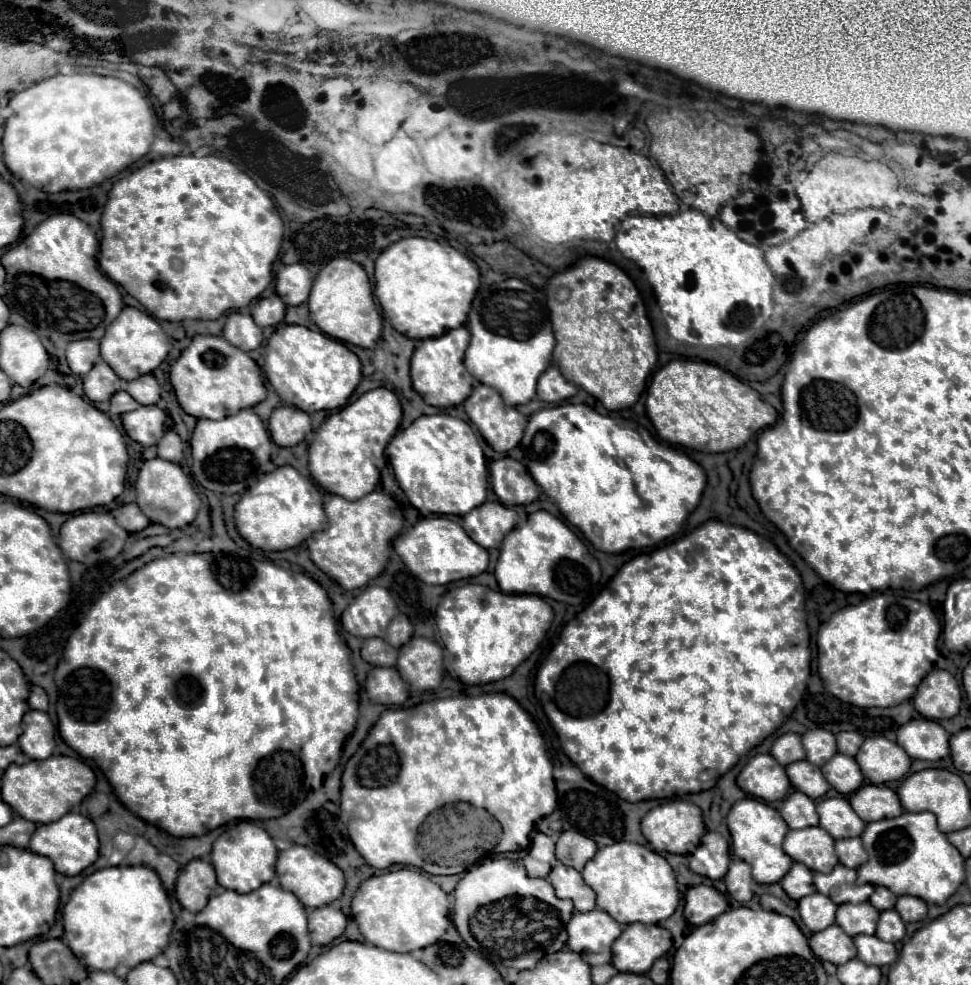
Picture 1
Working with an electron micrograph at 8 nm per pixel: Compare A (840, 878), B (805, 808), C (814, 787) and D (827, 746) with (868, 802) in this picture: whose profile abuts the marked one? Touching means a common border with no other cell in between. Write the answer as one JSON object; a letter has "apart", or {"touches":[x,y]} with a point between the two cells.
{"A":"apart","B":"apart","C":"apart","D":"apart"}

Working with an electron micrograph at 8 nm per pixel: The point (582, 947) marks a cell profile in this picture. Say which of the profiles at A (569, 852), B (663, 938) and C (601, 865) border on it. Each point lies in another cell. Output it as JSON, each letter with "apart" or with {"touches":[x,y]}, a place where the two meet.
{"A":"apart","B":{"touches":[613,942]},"C":{"touches":[610,915]}}

